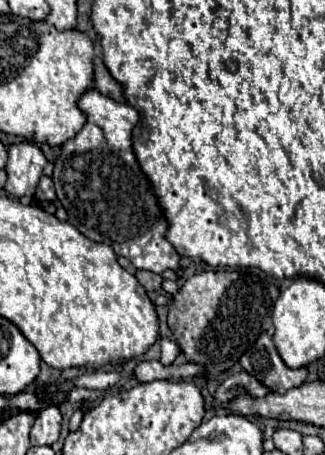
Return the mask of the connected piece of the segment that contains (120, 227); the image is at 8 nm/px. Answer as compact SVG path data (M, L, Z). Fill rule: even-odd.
M97 90L85 92L79 98L79 108L83 108L83 112L87 114L87 122L73 140L63 144L51 176L57 190L57 198L67 210L69 224L73 224L89 240L103 242L111 246L115 254L119 252L121 256L129 258L137 270L159 270L159 272L177 270L181 256L167 240L169 222L159 204L159 198L151 188L149 178L143 174L133 152L133 128L139 124L139 112L135 112L135 108L131 108L129 104L119 104L99 94Z

